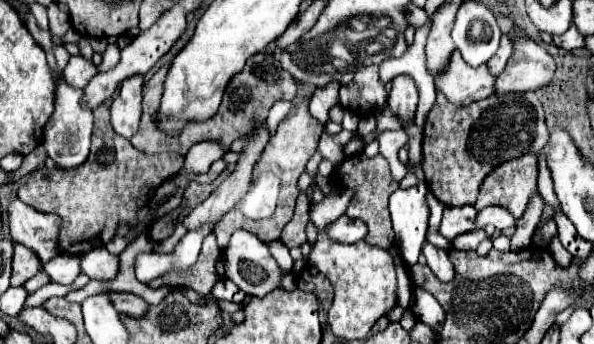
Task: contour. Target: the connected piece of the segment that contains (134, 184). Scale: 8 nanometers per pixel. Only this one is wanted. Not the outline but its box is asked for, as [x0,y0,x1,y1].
[18,105,184,255]

